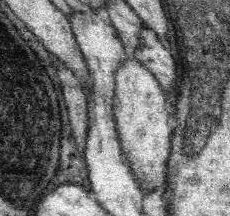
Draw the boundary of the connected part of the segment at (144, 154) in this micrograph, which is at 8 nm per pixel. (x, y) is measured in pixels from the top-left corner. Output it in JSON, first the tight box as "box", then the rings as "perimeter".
{"box":[114,51,173,193],"perimeter":[[[128,51],[129,60],[116,74],[114,115],[122,152],[137,176],[141,189],[148,193],[167,181],[168,159],[172,154],[173,144],[167,111],[167,101],[170,98],[156,75],[137,60],[133,51]]]}

